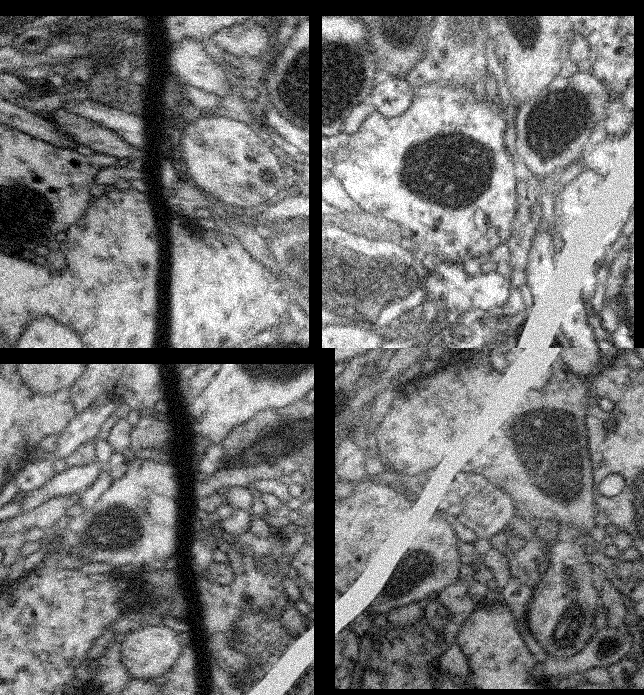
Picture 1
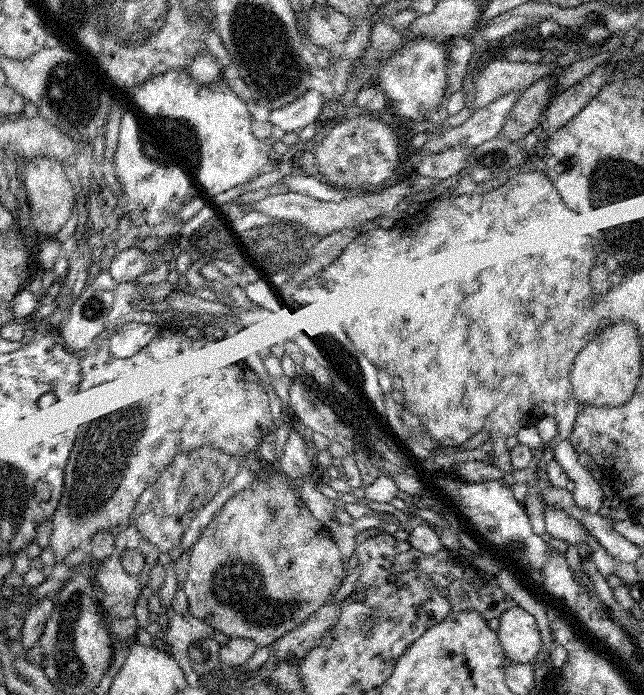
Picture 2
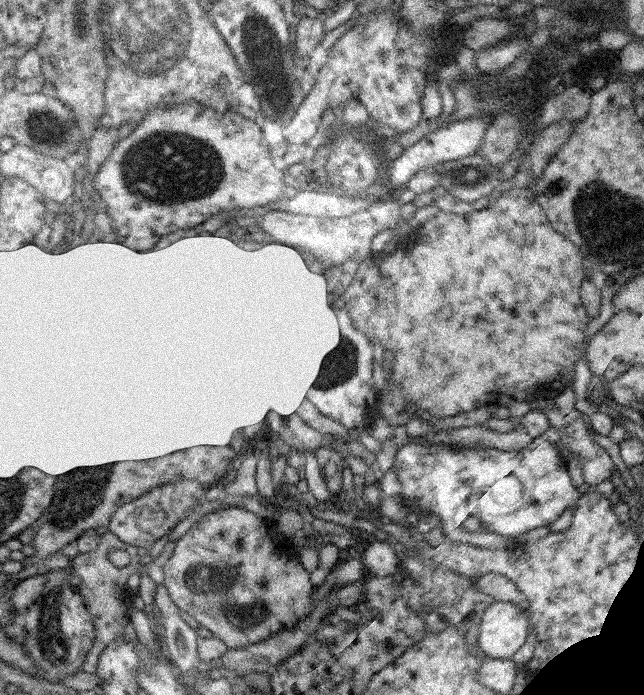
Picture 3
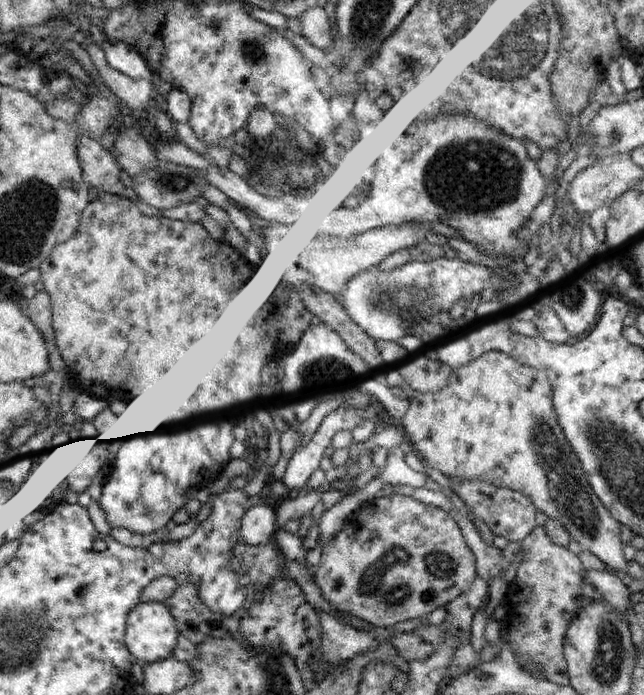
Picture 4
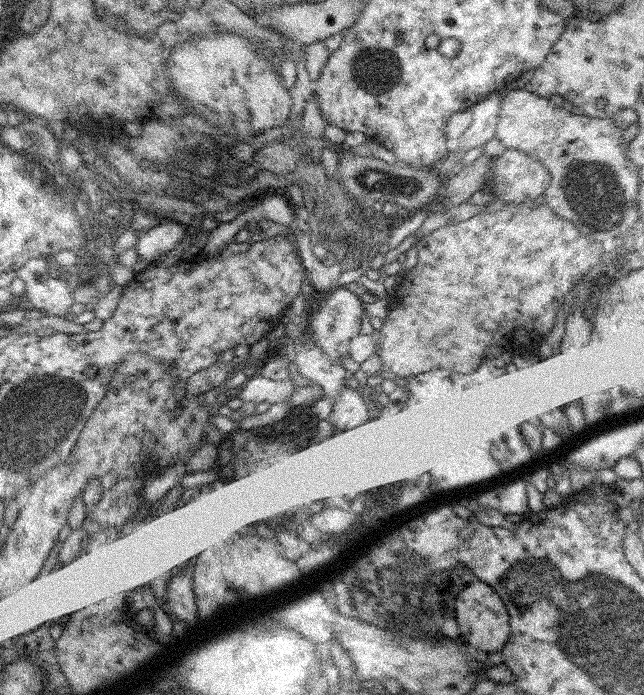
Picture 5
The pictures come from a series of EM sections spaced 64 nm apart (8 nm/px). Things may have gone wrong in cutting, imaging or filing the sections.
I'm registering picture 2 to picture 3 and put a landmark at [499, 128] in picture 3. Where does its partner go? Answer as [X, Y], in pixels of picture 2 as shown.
[512, 111]

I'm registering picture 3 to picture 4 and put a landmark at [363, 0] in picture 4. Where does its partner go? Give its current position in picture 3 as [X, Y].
[262, 15]

